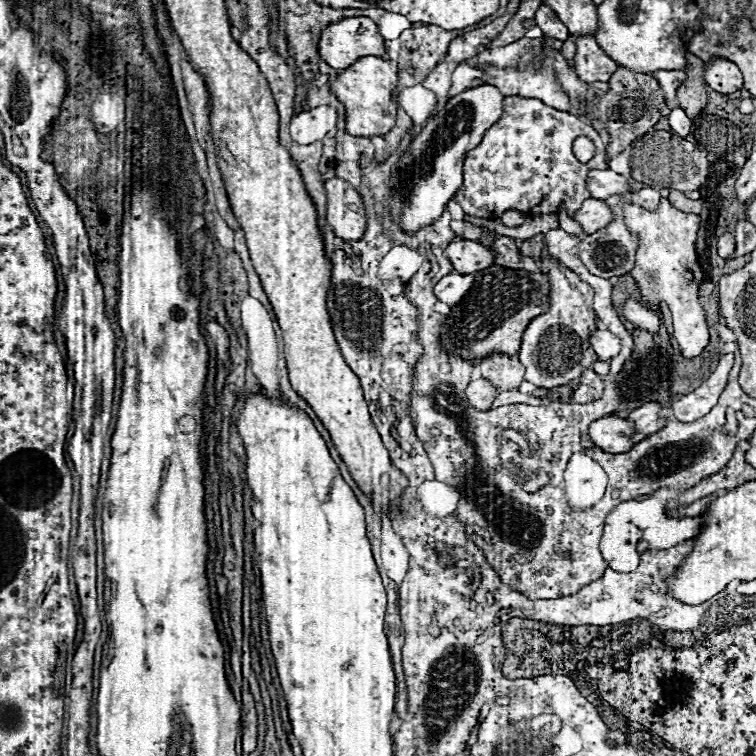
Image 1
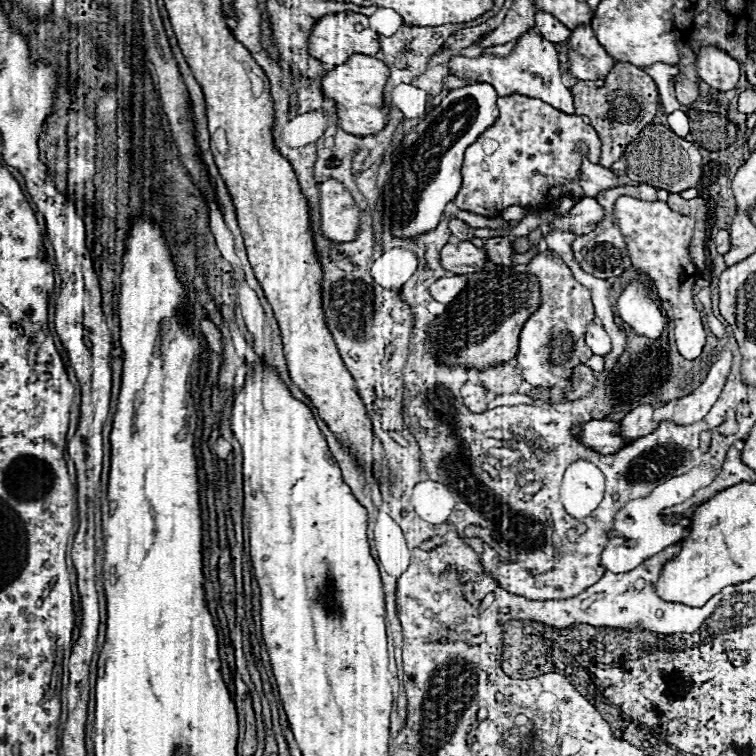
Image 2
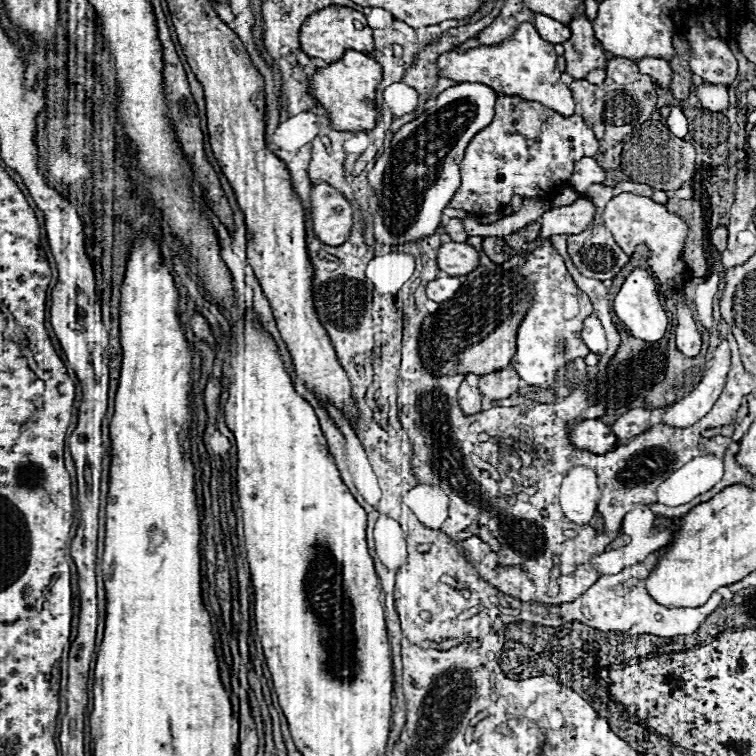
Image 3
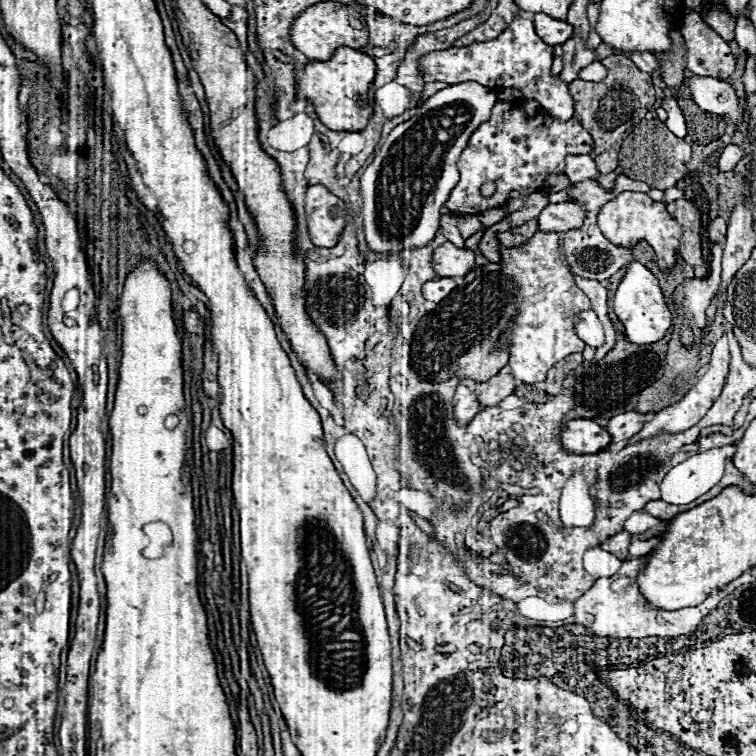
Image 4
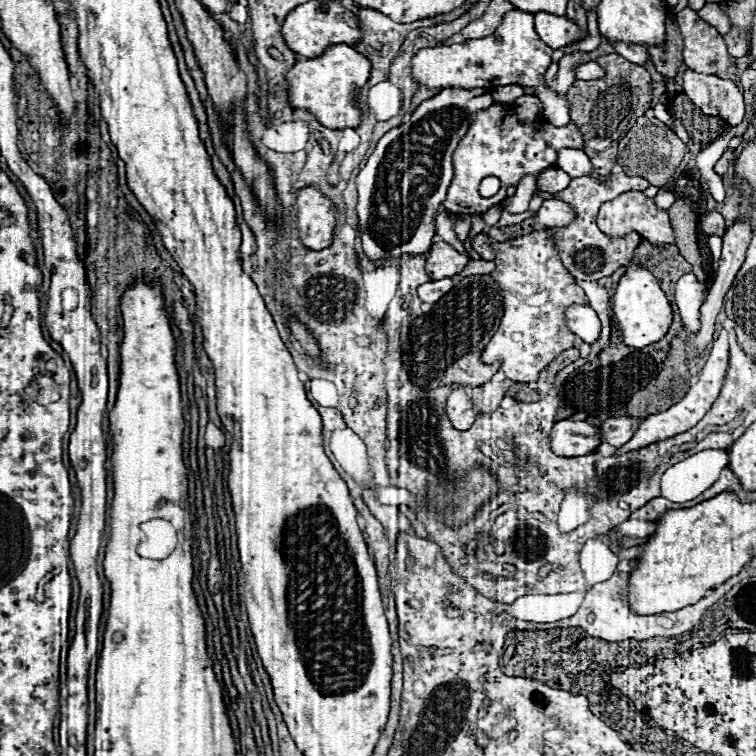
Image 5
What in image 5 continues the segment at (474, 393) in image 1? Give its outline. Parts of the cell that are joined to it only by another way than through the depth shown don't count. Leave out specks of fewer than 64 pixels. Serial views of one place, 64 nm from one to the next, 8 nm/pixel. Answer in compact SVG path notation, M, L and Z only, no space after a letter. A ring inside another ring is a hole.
M458 386L452 390L452 394L448 396L448 402L446 402L446 412L448 412L450 422L458 430L468 430L472 426L474 418L478 416L476 406L470 402L464 386Z

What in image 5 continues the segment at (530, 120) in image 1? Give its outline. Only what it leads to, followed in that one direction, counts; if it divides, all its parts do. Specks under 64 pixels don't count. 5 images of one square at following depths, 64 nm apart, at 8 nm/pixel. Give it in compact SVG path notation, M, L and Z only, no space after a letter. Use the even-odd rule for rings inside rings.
M494 104L484 112L476 114L476 120L470 124L470 130L458 144L454 152L454 180L448 188L448 196L442 206L452 214L482 214L488 208L500 204L506 198L508 186L518 186L524 174L540 176L546 168L554 168L560 148L584 150L582 132L570 122L568 126L556 128L548 124L542 116L534 122L518 122L514 106ZM486 176L496 176L502 186L492 198L482 198L478 186Z

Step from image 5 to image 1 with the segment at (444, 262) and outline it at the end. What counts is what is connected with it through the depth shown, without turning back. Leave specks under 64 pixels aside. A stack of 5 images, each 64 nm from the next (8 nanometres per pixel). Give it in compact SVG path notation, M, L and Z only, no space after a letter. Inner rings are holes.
M474 240L452 242L446 248L446 256L452 262L454 270L460 274L474 274L484 268L490 268L496 260L496 252L488 246L482 246Z

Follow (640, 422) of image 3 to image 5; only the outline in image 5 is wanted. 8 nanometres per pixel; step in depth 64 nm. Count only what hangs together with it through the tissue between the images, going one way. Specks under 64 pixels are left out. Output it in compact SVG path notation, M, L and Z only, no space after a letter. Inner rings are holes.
M614 416L614 418L608 418L600 426L600 432L604 436L604 442L620 448L622 444L626 444L632 438L632 432L636 432L640 422L642 420L634 418L634 416Z

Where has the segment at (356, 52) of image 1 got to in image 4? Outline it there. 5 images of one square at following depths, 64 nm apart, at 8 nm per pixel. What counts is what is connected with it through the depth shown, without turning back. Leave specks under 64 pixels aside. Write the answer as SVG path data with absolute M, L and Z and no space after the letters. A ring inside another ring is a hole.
M340 2L314 4L314 6L306 8L292 24L292 30L290 30L292 42L304 56L308 56L310 60L320 60L320 62L330 60L334 56L336 48L340 48L340 46L350 46L350 48L368 46L368 30L366 28L360 28L360 30L352 28L350 18L358 18L362 22L362 16L358 12L354 12L352 8L348 8Z

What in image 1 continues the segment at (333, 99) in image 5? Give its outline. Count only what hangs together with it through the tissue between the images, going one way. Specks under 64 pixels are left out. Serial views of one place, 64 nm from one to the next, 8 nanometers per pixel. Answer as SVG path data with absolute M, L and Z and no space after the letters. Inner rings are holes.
M364 56L350 68L342 70L332 82L332 92L346 108L346 132L352 136L384 136L396 124L396 102L394 90L398 86L398 64L376 56Z

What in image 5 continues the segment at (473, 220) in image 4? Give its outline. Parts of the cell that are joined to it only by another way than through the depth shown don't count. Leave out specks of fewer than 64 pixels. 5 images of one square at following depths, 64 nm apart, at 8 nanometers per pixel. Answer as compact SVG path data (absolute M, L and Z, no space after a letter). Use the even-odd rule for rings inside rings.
M464 216L464 218L458 218L456 220L456 236L464 242L470 234L470 228L472 228L472 216Z

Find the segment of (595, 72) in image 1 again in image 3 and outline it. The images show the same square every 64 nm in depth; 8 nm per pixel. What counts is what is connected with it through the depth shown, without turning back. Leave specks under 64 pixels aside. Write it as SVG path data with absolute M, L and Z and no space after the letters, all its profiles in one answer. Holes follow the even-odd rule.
M576 16L570 22L572 36L564 42L564 58L566 58L566 74L574 80L584 80L588 72L600 68L606 70L608 58L604 56L604 48L594 38L594 30L588 18Z

